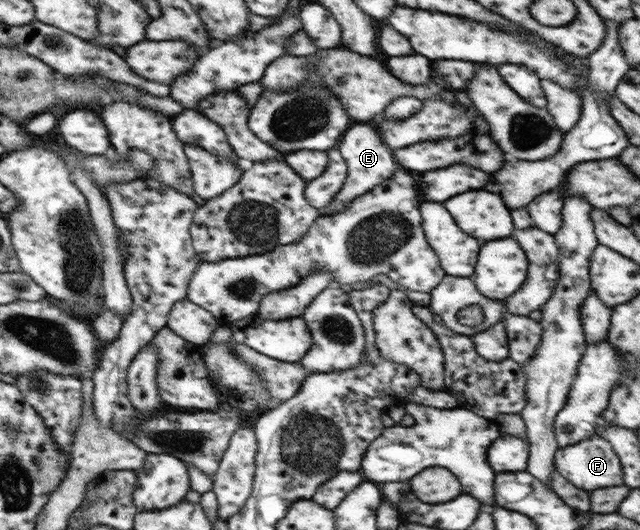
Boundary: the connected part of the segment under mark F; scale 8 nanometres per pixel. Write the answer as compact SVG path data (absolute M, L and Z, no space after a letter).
M593 434L590 439L559 448L555 455L555 470L569 482L585 491L623 485L623 469L619 457L609 441Z

